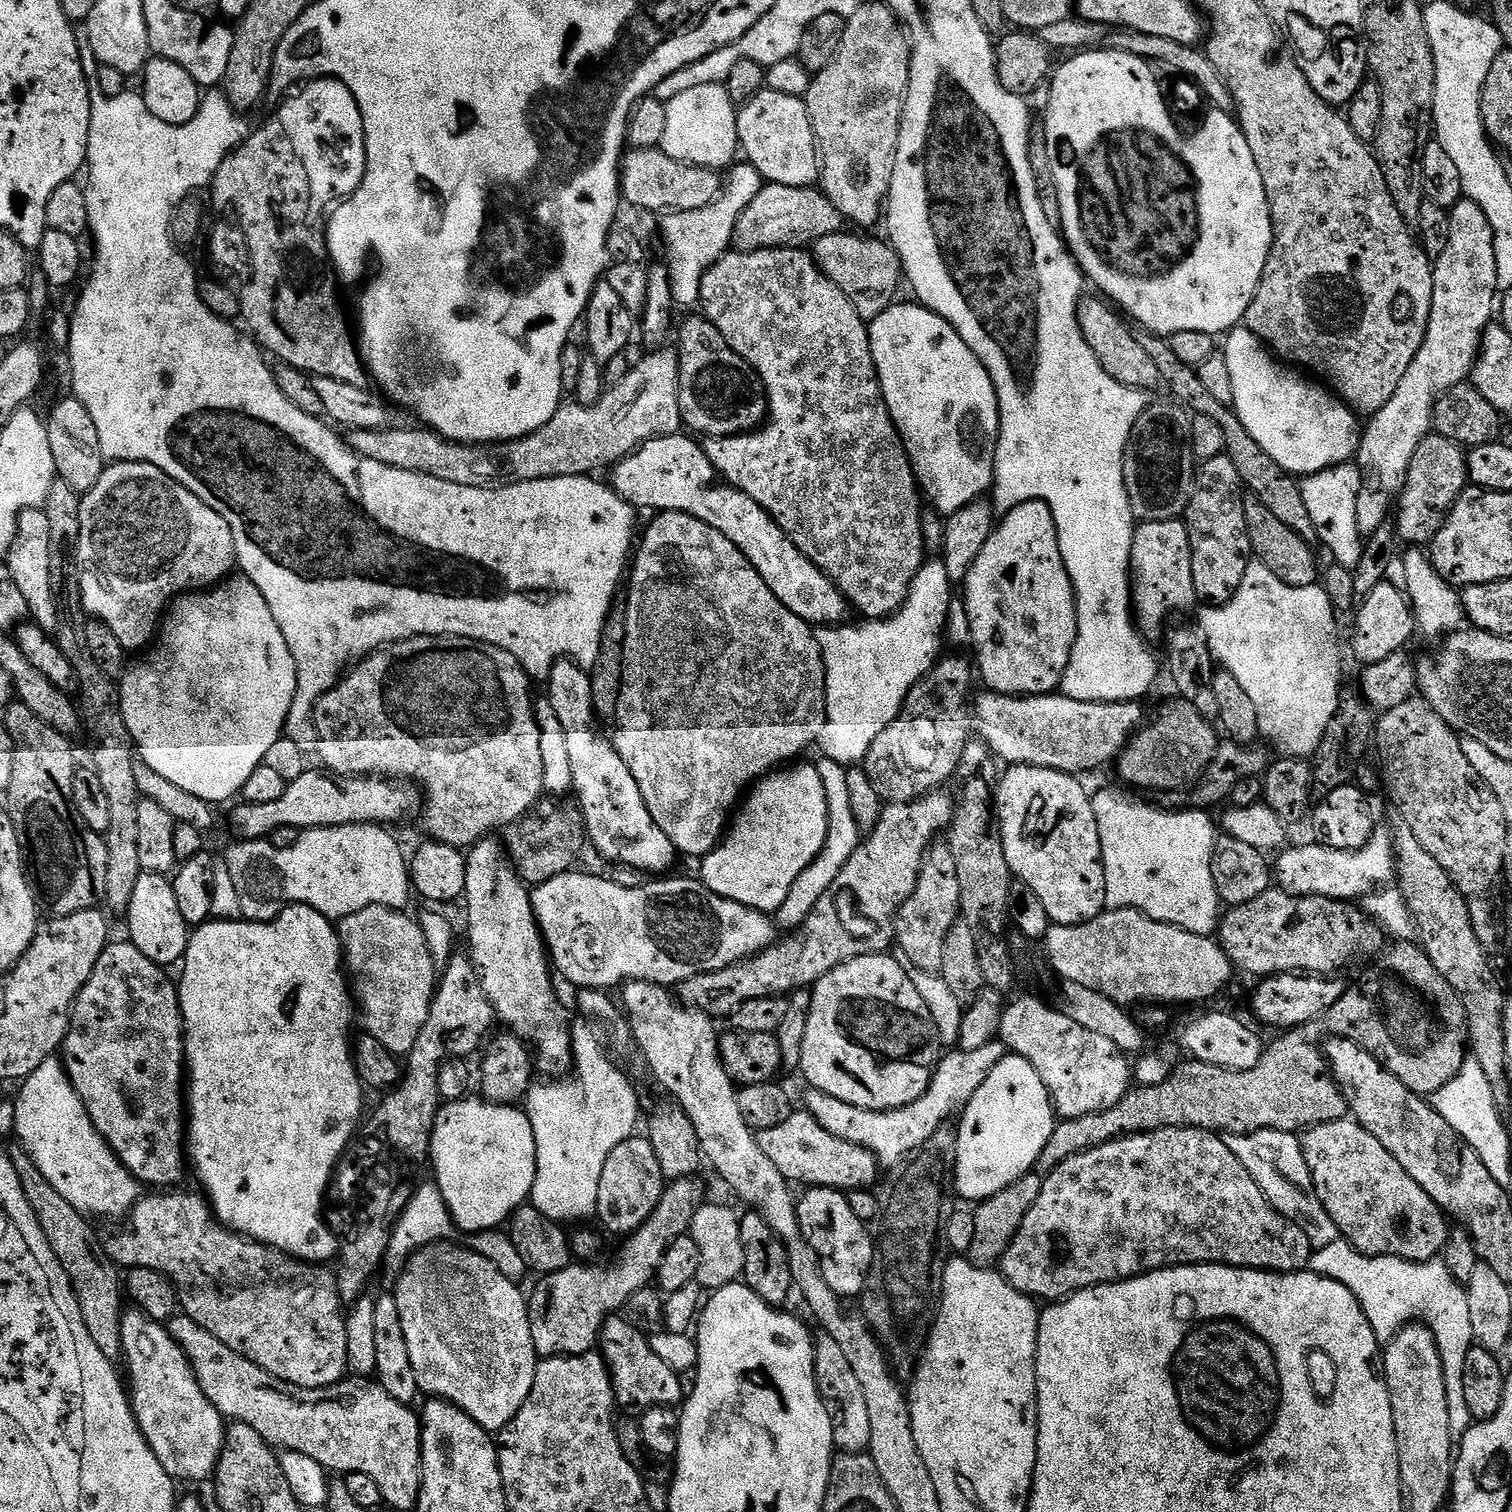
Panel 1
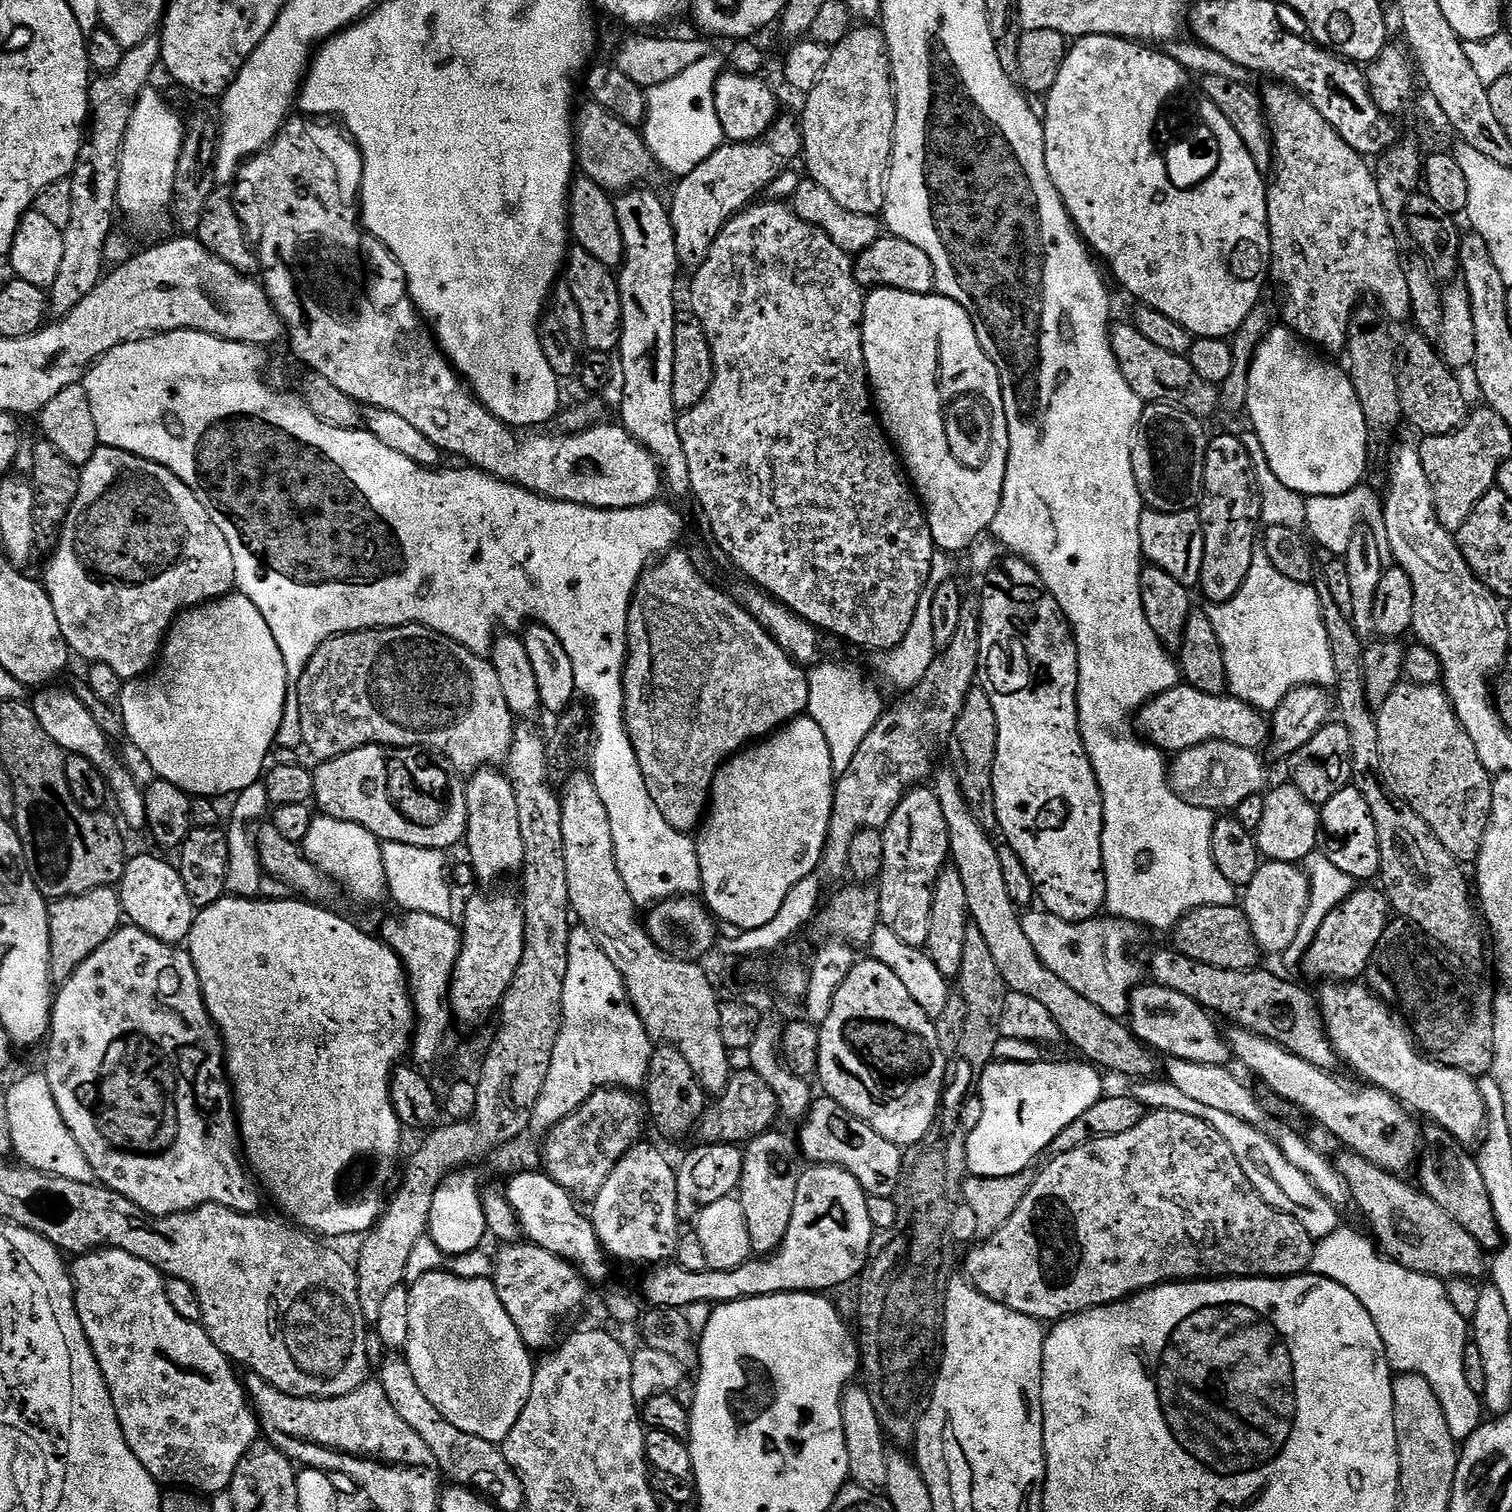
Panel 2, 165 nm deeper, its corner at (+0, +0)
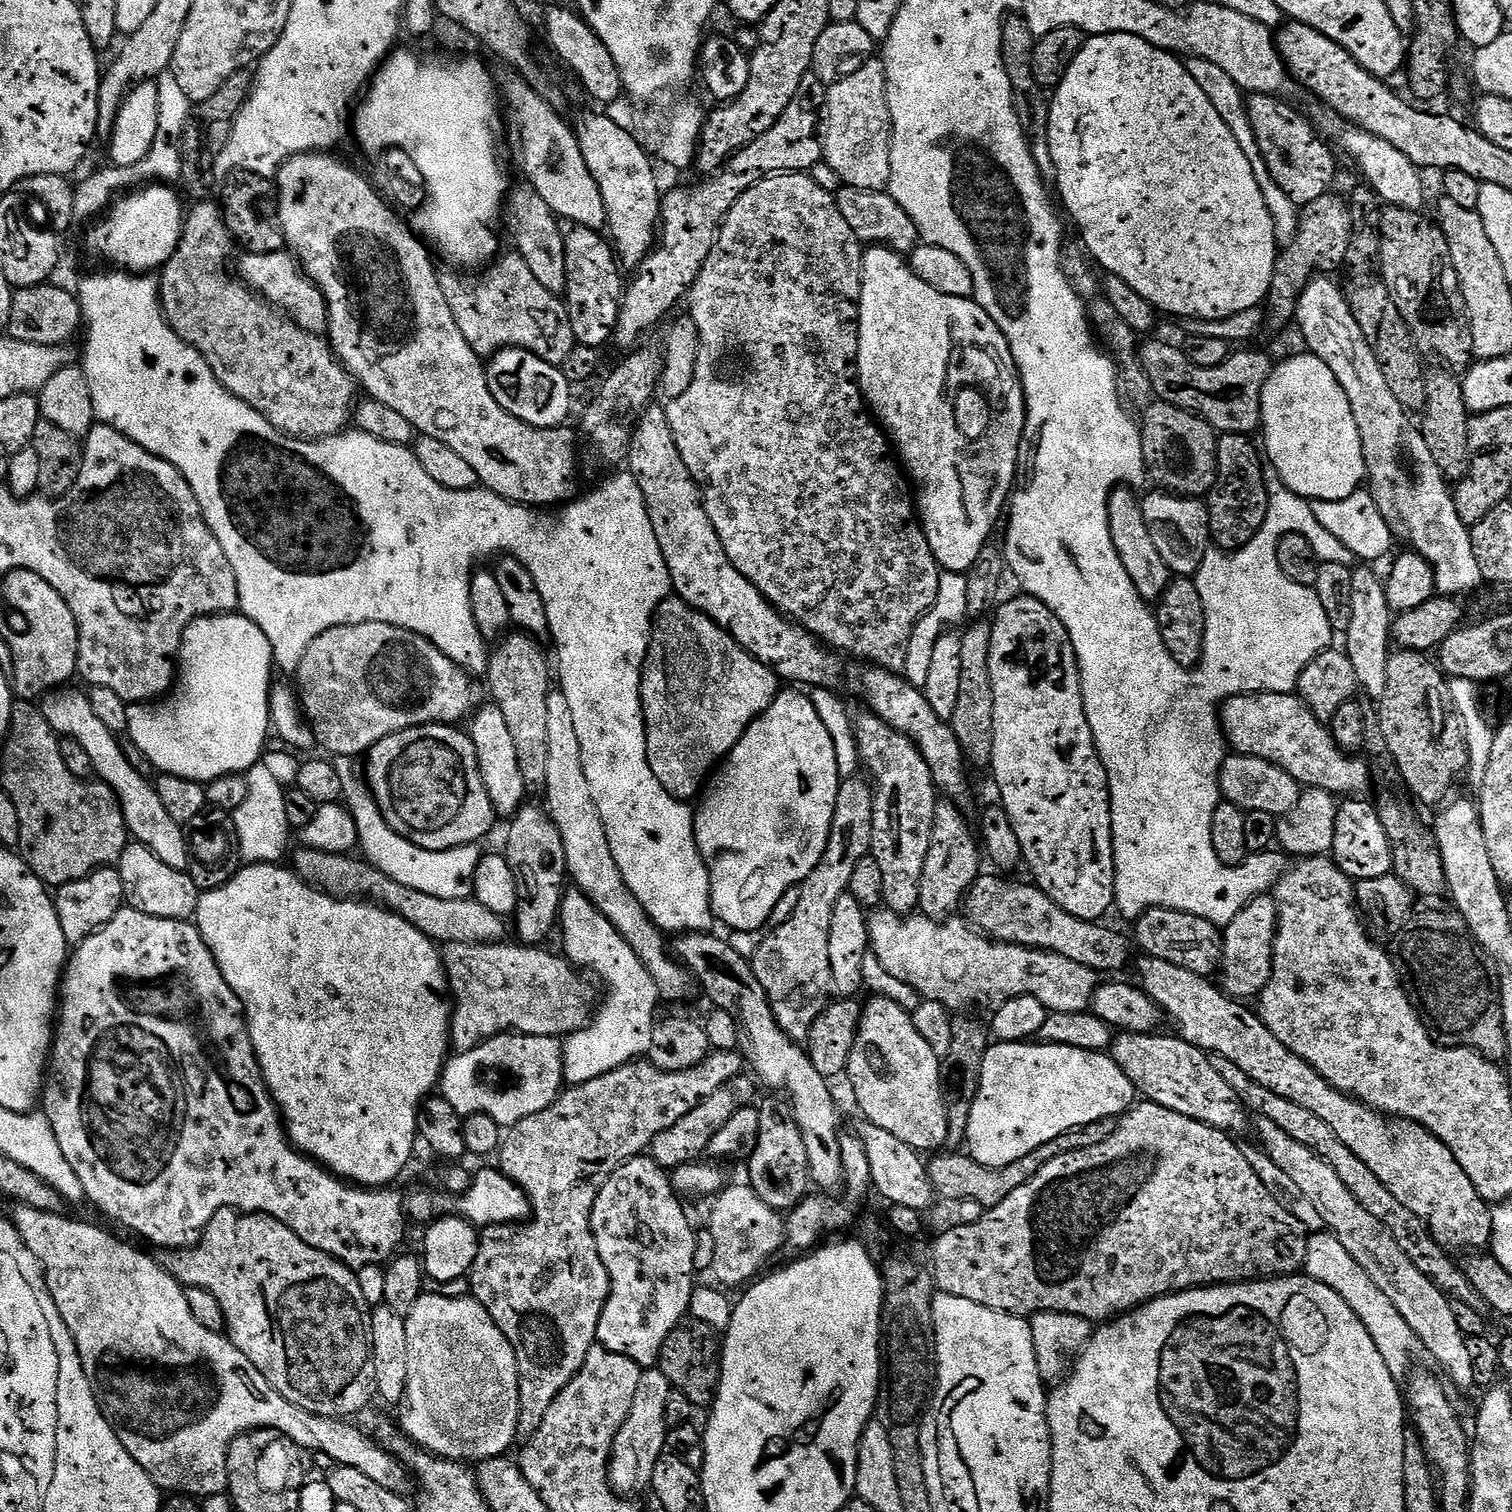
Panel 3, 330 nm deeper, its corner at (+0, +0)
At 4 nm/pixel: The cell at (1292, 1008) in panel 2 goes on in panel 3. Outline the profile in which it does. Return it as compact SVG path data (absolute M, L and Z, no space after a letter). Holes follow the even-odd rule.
M1000 874L977 876L972 888L966 897L967 919L989 940L995 940L1001 944L1021 944L1023 948L1041 948L1043 952L1062 954L1062 958L1070 958L1070 962L1078 962L1078 966L1086 966L1098 974L1104 972L1120 972L1128 964L1128 940L1120 932L1112 928L1103 928L1103 923L1095 920L1083 920L1074 918L1074 914L1066 914L1058 902L1054 902L1044 891L1036 887L1035 883L1015 884Z

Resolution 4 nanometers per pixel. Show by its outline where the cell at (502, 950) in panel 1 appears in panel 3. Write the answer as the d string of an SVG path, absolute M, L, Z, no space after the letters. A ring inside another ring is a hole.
M488 702L476 709L471 717L470 735L474 742L474 750L478 754L478 766L482 774L482 782L486 786L486 794L490 794L492 809L497 817L511 818L525 803L526 789L522 770L518 766L518 750L514 747L510 729L506 727L506 718L498 706Z

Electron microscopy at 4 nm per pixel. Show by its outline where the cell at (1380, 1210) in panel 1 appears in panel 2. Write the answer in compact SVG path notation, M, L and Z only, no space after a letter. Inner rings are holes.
M1355 1152L1341 1153L1334 1160L1336 1172L1348 1189L1351 1203L1356 1203L1357 1210L1368 1219L1371 1235L1383 1255L1406 1266L1406 1270L1438 1276L1445 1282L1454 1276L1480 1278L1484 1272L1485 1249L1476 1244L1442 1206L1424 1195L1419 1187L1411 1188L1397 1173L1382 1170Z

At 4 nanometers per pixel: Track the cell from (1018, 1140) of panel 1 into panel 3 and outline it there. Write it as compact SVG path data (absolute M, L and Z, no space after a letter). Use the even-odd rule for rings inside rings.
M1039 1042L993 1043L984 1056L980 1085L970 1110L966 1137L967 1155L982 1162L982 1166L1010 1166L1010 1162L1026 1158L1026 1154L1038 1150L1038 1146L1070 1130L1081 1128L1090 1122L1123 1116L1133 1107L1137 1096L1136 1087L1130 1082L1130 1078L1126 1078L1126 1074L1122 1074L1111 1055L1104 1052Z

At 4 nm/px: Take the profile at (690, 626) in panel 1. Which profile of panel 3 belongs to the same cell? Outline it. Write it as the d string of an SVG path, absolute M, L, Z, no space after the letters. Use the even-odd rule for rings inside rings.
M664 600L656 607L656 615L652 618L652 641L640 679L646 754L650 770L654 770L654 778L662 782L674 799L695 801L717 765L732 751L744 731L766 711L770 702L774 702L781 688L781 681L775 674L745 648L738 646L738 642L734 642L722 626L696 608L691 608L685 600Z

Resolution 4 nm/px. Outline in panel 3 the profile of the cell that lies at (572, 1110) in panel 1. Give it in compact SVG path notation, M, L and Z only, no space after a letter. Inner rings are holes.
M610 990L606 994L606 1000L599 1005L592 1023L572 1033L563 1043L564 1078L569 1085L588 1082L618 1066L645 1057L650 1048L655 1012L660 1006L659 996L646 994L643 990Z

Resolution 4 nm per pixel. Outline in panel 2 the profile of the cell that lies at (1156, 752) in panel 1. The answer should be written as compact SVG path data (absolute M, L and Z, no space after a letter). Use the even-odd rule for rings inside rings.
M1202 742L1171 757L1168 784L1174 794L1190 806L1209 808L1213 814L1219 813L1219 808L1234 810L1238 802L1265 791L1264 764L1256 756L1259 755L1253 749L1234 746L1230 742Z

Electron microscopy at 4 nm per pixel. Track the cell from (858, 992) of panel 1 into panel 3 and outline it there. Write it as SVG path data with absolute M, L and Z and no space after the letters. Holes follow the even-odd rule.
M876 994L871 998L873 1000L865 1003L860 1013L860 1025L850 1050L846 1080L852 1083L856 1104L864 1111L861 1112L863 1119L874 1122L874 1126L882 1126L882 1130L890 1130L894 1138L902 1138L906 1146L921 1154L935 1153L948 1142L948 1104L941 1057L936 1056L934 1050L930 1050L930 1042L918 1034L918 1026L914 1026L911 1012L898 1006L898 1002L889 996Z

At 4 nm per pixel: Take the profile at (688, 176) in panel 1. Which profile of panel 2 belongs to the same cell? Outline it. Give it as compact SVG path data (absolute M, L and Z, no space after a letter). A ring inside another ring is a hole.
M587 103L581 108L579 105L574 116L579 171L609 194L623 194L641 186L652 186L660 176L661 165L652 156L643 135L626 122L611 116L601 104Z

